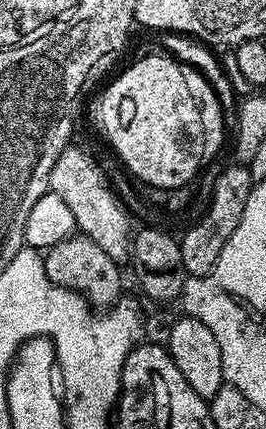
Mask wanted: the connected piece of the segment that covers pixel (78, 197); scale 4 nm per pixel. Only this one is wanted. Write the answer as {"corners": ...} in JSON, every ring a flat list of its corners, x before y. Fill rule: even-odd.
{"corners":[[68,147,56,159,50,176,49,192,60,195,64,203,68,203,68,211,72,211,77,232,81,236,92,239,113,261,122,263,130,257,132,244,132,228,116,194,110,190,110,181,106,173,82,149]]}

